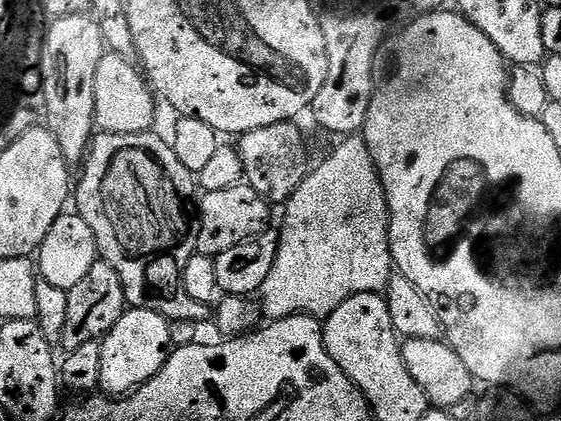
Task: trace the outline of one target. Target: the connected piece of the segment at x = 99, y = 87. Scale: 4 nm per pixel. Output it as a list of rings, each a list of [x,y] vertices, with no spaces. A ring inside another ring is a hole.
[[[106,53],[102,61],[98,61],[98,73],[94,77],[94,105],[96,127],[101,132],[138,133],[149,130],[156,119],[156,103],[157,96],[133,60]]]

